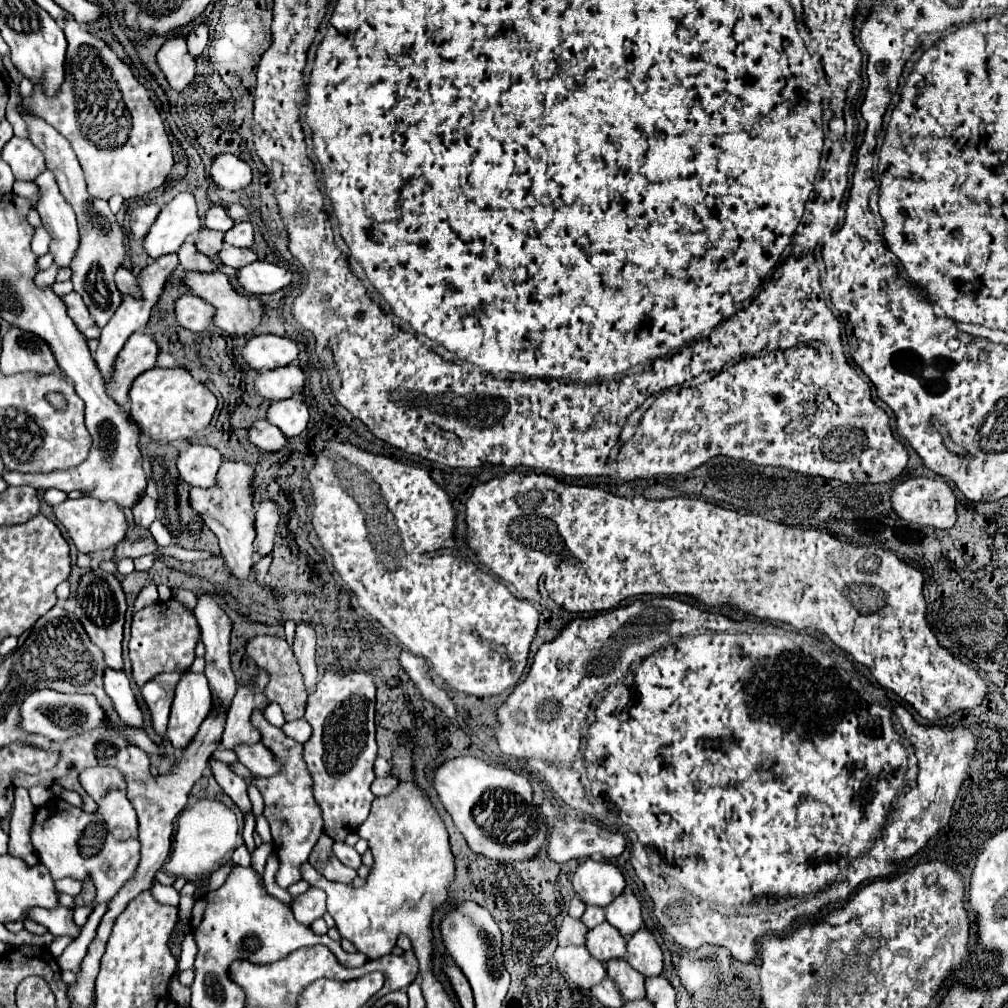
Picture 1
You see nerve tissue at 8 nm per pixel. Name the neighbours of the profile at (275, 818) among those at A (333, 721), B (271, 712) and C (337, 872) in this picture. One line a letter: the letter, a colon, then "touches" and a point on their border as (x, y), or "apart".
A: touches (311, 788)
B: touches (268, 721)
C: touches (313, 847)

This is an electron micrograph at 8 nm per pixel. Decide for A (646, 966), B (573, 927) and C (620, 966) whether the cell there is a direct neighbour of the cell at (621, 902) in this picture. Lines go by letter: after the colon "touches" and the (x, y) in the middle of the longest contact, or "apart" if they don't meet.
A: touches (635, 932)
B: apart
C: apart

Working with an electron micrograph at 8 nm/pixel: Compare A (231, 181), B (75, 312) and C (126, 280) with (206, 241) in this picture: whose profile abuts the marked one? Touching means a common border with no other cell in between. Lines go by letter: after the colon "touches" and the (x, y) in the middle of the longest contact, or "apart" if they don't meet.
A: apart
B: apart
C: apart

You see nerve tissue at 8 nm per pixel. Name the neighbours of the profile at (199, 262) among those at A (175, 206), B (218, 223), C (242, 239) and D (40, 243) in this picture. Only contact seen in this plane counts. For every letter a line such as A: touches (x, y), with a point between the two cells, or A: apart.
A: touches (183, 242)
B: apart
C: apart
D: apart

